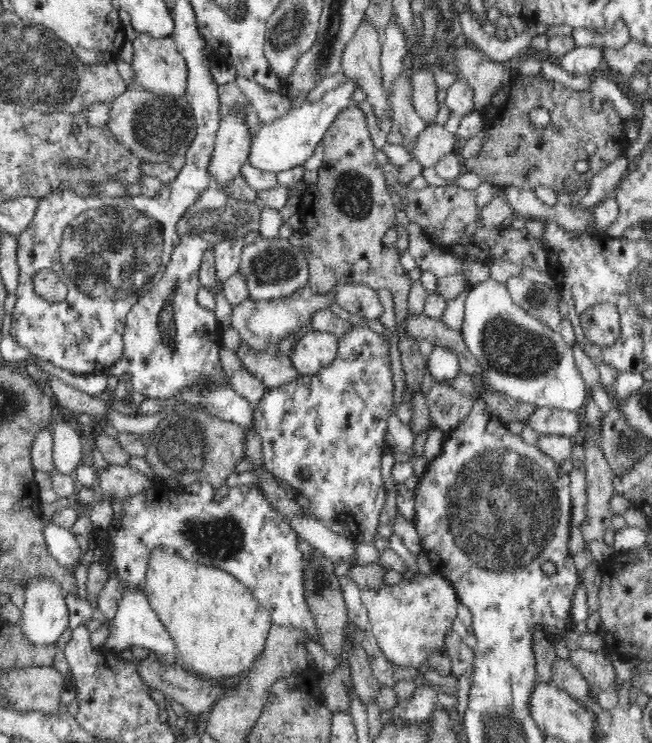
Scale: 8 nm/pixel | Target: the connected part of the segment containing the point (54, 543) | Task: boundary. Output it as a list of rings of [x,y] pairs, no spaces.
[[[50,521],[45,524],[43,536],[52,557],[69,570],[76,569],[78,562],[80,563],[80,558],[82,558],[82,552],[80,551],[80,544],[71,530],[64,529]]]

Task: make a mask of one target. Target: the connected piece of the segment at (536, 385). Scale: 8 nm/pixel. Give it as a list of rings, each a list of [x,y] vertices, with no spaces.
[[[492,278],[484,280],[472,286],[466,296],[464,324],[461,331],[468,350],[481,365],[479,377],[474,379],[473,392],[476,393],[476,400],[482,401],[485,398],[487,387],[494,393],[508,395],[518,402],[532,407],[552,407],[561,411],[576,411],[586,402],[586,384],[576,368],[572,349],[566,345],[559,330],[538,321],[538,318],[530,316],[521,306],[516,305],[507,292],[504,284],[496,282]]]

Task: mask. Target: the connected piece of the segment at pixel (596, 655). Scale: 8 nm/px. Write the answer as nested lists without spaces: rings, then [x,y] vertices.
[[[585,648],[569,649],[568,660],[582,673],[582,676],[600,691],[612,688],[616,670],[605,652],[594,652]]]

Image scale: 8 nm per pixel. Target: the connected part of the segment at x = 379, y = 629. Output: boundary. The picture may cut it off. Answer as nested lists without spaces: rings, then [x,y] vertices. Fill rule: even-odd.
[[[436,572],[429,575],[420,573],[411,581],[404,579],[377,590],[370,588],[363,595],[369,626],[380,650],[390,662],[408,668],[417,669],[428,662],[432,650],[444,647],[444,638],[452,630],[458,612],[458,595],[452,583]]]

